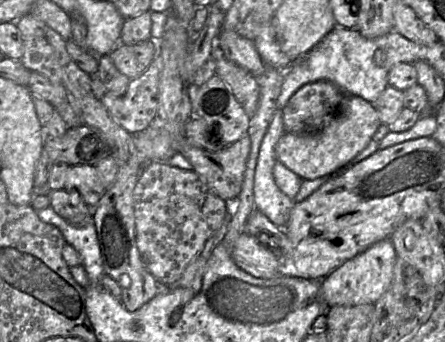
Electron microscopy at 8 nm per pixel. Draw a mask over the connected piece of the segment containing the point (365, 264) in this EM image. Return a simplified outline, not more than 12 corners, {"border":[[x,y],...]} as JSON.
{"border":[[390,238],[320,280],[320,299],[375,304],[392,284]]}

